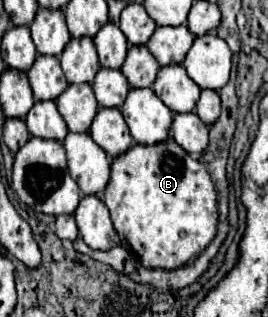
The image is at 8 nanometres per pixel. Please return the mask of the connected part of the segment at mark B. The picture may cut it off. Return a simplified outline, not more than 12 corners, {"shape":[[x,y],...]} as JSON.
{"shape":[[172,138],[116,156],[102,200],[146,268],[216,234],[206,166]]}

